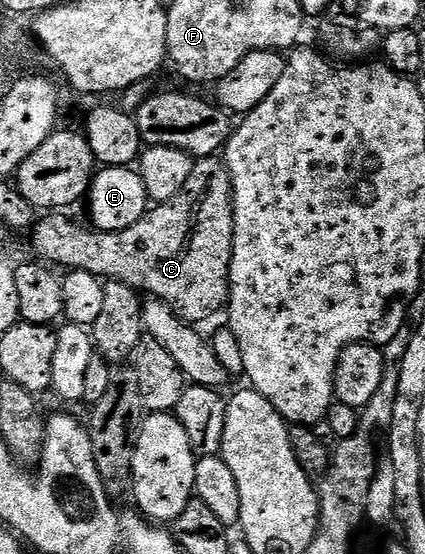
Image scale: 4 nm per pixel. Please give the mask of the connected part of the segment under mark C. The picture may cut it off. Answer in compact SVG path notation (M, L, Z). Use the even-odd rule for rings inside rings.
M217 155L203 156L188 174L188 182L170 200L155 203L136 226L123 232L100 232L93 227L81 228L66 214L46 214L35 223L32 235L37 252L45 263L62 270L87 272L99 278L122 280L135 290L147 288L151 297L173 306L187 322L206 320L213 312L227 307L230 299L230 263L234 249L234 191L225 159Z

